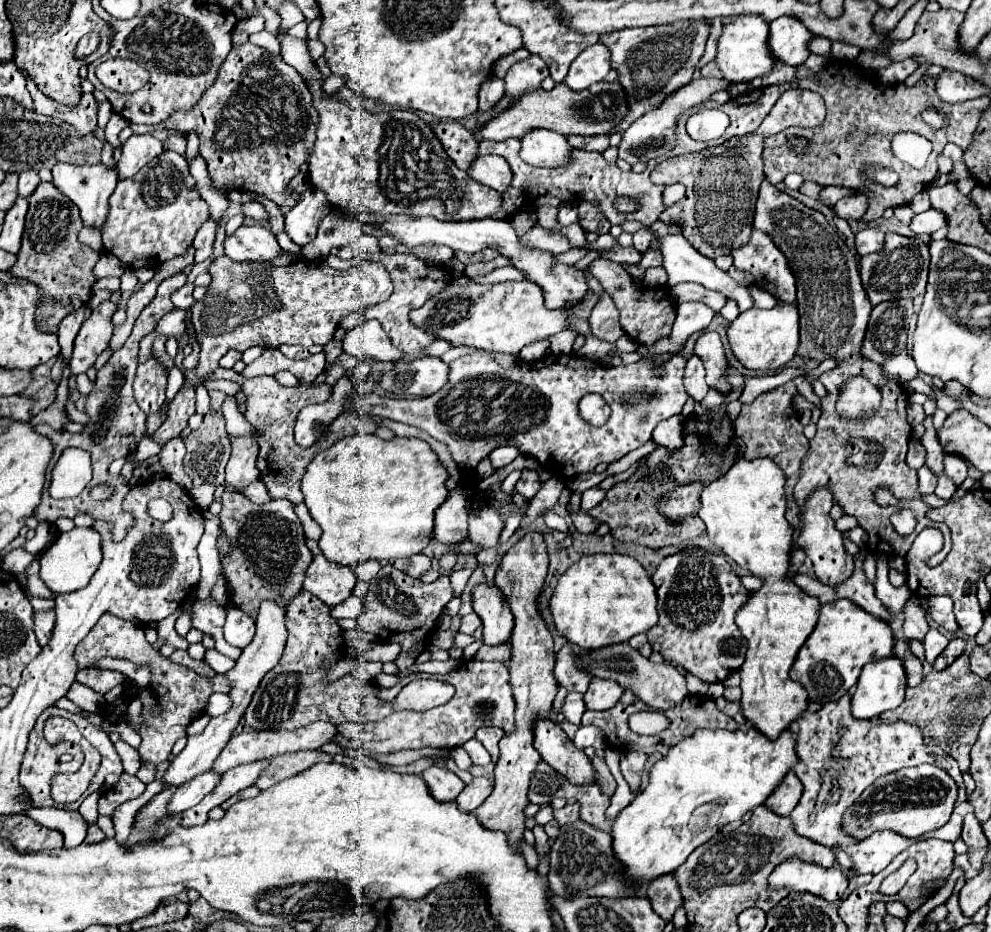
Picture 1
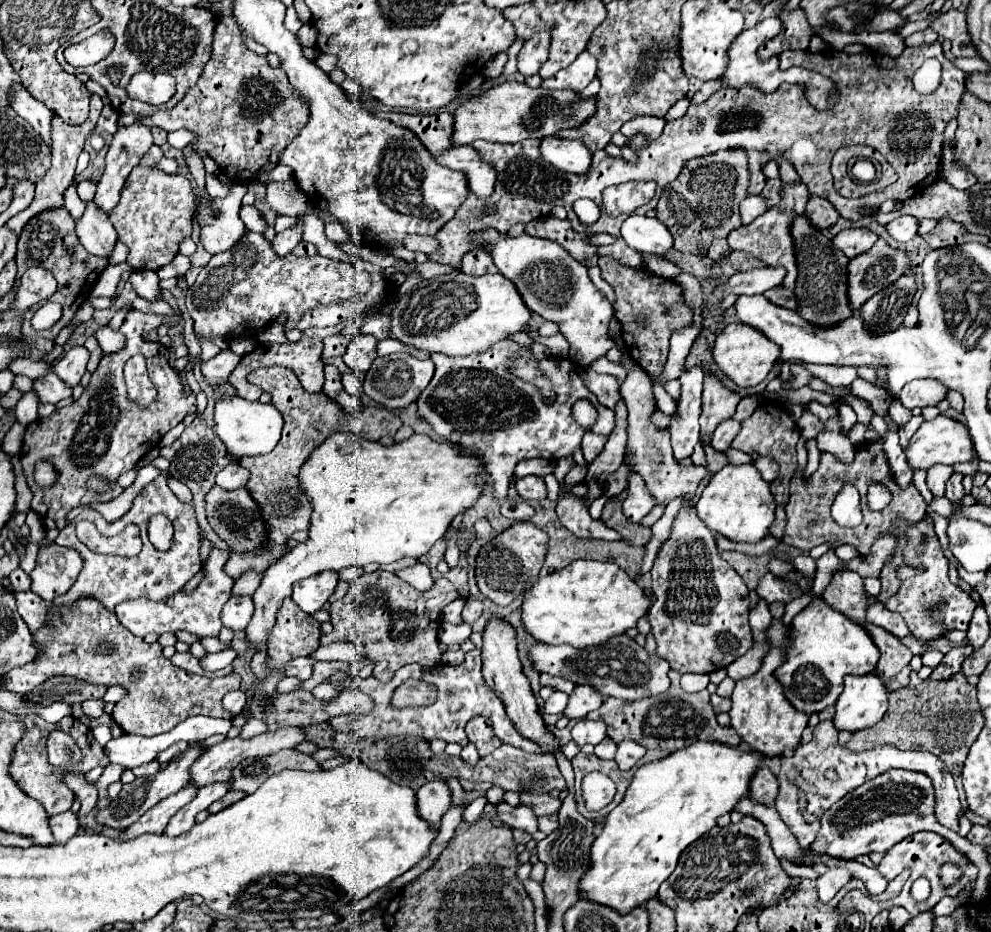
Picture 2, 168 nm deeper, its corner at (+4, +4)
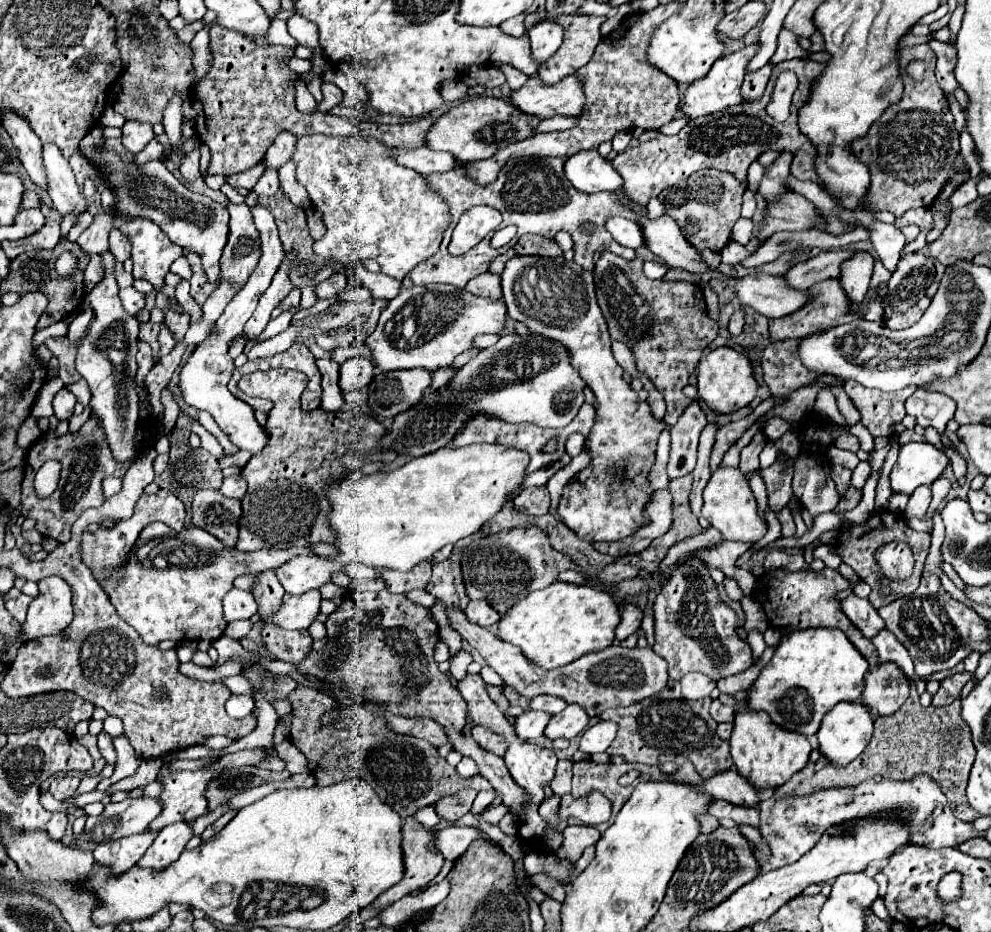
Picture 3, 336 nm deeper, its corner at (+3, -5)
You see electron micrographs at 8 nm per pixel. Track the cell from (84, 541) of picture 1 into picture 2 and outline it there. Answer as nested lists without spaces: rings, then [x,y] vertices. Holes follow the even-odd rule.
[[[56,542],[42,546],[36,558],[36,568],[30,572],[32,592],[46,602],[52,602],[72,588],[82,566],[82,556],[74,548],[58,546]]]

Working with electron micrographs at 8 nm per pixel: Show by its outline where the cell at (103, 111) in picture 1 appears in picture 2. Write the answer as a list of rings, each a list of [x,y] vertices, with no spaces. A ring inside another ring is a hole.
[[[105,105],[98,119],[98,126],[96,126],[96,128],[98,128],[100,132],[113,135],[118,130],[118,117],[119,112],[116,111],[112,105]],[[106,112],[108,112],[108,114],[106,114]]]

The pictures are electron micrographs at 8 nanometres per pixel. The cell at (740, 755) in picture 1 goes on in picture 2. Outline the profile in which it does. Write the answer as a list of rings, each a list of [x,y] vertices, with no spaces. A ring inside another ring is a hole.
[[[694,740],[682,750],[676,750],[660,760],[642,764],[636,770],[624,800],[606,816],[604,830],[592,846],[592,868],[580,882],[580,896],[598,904],[608,904],[610,908],[616,908],[622,914],[654,898],[658,886],[674,872],[682,850],[696,838],[712,830],[722,814],[730,814],[736,804],[744,796],[748,796],[750,782],[760,770],[762,760],[764,756],[754,750],[742,752],[740,748],[734,748],[724,742]]]

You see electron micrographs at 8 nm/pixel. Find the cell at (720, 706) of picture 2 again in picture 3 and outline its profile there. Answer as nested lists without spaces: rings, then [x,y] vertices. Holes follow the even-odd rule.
[[[719,699],[711,703],[711,717],[717,721],[717,723],[733,723],[735,715],[733,715],[733,707],[727,707],[723,705]]]

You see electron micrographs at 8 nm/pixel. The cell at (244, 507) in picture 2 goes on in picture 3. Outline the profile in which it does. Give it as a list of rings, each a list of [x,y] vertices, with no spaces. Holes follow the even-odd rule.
[[[201,489],[193,497],[191,503],[193,525],[209,531],[227,547],[235,547],[237,543],[239,517],[241,517],[241,501],[227,499],[215,489]]]

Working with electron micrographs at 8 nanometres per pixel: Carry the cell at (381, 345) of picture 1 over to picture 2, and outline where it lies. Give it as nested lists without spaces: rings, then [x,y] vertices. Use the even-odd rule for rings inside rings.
[[[360,332],[360,334],[348,344],[348,350],[346,350],[346,354],[344,354],[346,364],[348,364],[354,372],[358,372],[358,374],[366,372],[366,370],[372,366],[372,362],[378,358],[378,354],[376,354],[376,344],[378,344],[378,340],[376,340],[374,336]]]

